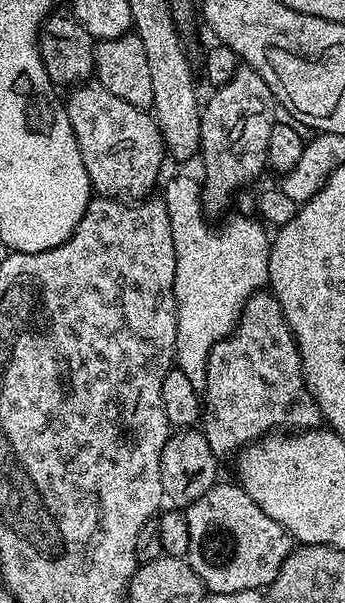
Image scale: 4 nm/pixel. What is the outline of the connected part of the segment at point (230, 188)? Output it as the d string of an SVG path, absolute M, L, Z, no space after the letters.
M239 66L231 79L216 87L211 93L211 101L206 101L205 110L200 111L201 161L203 172L207 175L201 184L203 193L203 211L223 212L227 203L235 196L238 188L255 180L268 167L267 147L269 134L273 134L273 126L277 123L275 95L265 86L265 78L257 74L257 70Z

